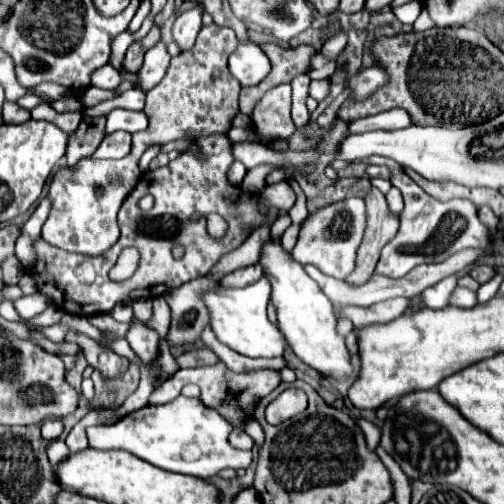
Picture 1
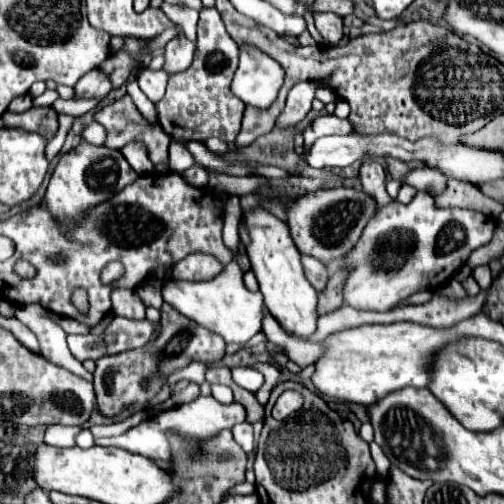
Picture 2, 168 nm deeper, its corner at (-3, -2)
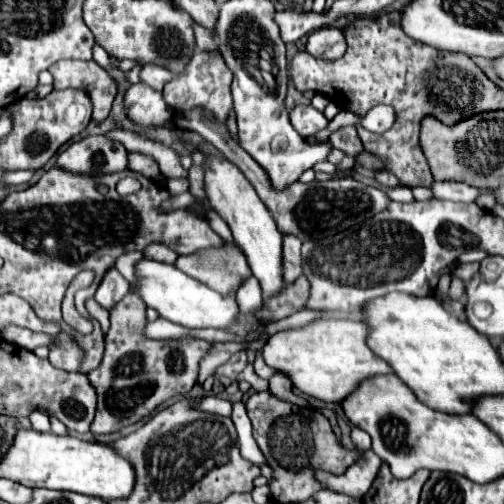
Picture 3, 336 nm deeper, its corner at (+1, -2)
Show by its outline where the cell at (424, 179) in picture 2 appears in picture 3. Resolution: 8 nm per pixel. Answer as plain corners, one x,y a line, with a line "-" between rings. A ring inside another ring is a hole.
434,182
430,188
434,198
446,198
452,202
474,202
480,194
488,194
486,190
476,190
464,182

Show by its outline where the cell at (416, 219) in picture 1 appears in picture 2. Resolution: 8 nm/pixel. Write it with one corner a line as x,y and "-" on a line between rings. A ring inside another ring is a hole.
418,192
406,206
392,202
368,222
368,226
362,232
362,238
342,264
342,266
354,264
348,284
344,286
344,302
356,310
388,310
414,292
436,290
440,284
452,278
460,266
466,264
470,252
490,242
492,230
494,230
494,220
490,216
464,208
440,210
436,208
434,198
428,192

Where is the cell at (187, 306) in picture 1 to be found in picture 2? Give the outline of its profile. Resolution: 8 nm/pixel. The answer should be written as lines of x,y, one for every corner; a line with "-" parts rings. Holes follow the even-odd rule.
164,302
162,306
162,334
156,342
138,348
120,352
114,356
102,356
96,360
94,370
94,392
98,400
98,408
104,416
116,416
132,402
146,402
152,396
158,394
158,390
164,386
166,378
176,370
184,368
186,364
194,360
204,362
218,362
224,358
224,340
210,332
208,328
200,326
194,320
188,320
184,314
180,314
176,308

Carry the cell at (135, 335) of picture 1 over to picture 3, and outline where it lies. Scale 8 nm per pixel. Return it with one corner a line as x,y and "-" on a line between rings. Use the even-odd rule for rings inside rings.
108,268
94,298
98,304
102,304
104,308
110,310
112,304
116,304
116,300
122,300
122,296
128,292
130,292
128,280
124,280
116,268

